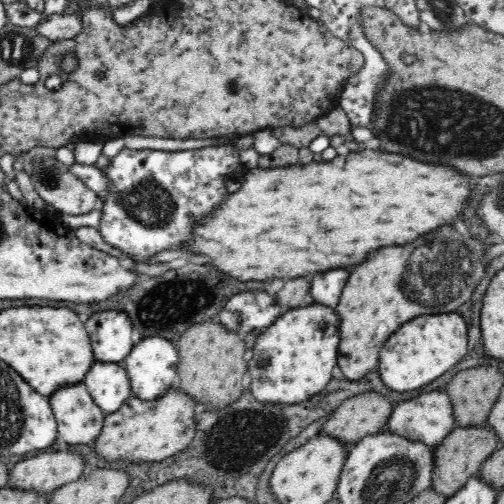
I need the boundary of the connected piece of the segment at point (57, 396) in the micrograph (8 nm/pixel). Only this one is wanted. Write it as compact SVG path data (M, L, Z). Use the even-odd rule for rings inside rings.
M83 382L66 384L50 394L57 433L68 444L90 444L102 430L106 414L94 402Z

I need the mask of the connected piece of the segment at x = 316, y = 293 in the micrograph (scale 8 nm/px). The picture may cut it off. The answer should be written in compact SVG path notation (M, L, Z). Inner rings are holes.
M334 268L330 272L322 272L322 274L312 276L309 300L335 307L340 300L346 280L348 280L348 270L344 270L344 268Z

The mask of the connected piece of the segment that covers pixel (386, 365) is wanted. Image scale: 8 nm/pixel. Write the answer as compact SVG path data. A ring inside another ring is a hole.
M436 314L436 316L418 316L406 324L390 340L384 344L380 352L380 376L384 384L398 392L416 390L420 386L426 386L440 378L444 372L448 372L454 364L458 364L468 346L468 332L466 322L460 314Z

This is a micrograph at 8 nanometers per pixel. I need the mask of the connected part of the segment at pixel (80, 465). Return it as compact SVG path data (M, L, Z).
M44 450L14 464L7 486L51 493L64 484L78 480L87 469L85 457L78 452Z

